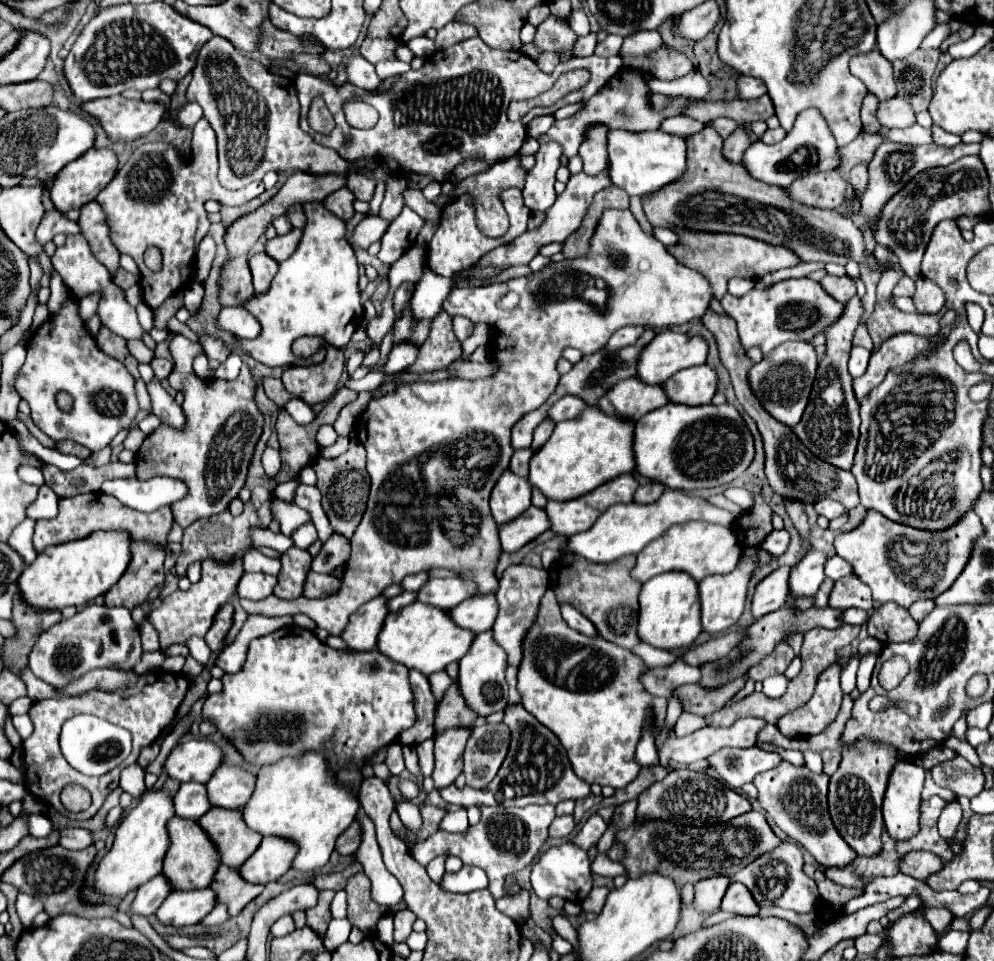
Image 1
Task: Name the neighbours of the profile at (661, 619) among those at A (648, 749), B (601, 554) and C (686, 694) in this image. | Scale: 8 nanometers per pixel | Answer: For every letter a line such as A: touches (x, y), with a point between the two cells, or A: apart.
A: apart
B: apart
C: apart

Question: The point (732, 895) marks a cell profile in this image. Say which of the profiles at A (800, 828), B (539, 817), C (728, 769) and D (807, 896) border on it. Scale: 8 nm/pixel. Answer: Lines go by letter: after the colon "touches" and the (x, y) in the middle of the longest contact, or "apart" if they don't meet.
A: apart
B: apart
C: apart
D: touches (749, 891)

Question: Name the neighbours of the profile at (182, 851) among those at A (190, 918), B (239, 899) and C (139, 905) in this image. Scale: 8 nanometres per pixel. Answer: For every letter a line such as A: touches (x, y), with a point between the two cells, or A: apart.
A: touches (192, 889)
B: touches (214, 874)
C: touches (168, 880)

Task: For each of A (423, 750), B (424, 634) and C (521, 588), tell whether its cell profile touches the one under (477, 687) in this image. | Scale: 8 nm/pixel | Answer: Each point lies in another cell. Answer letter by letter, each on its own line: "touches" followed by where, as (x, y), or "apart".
A: apart
B: touches (468, 648)
C: touches (501, 646)

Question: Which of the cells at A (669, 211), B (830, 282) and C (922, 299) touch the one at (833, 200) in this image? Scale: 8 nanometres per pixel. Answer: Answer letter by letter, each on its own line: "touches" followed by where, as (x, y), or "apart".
A: touches (807, 204)
B: apart
C: apart

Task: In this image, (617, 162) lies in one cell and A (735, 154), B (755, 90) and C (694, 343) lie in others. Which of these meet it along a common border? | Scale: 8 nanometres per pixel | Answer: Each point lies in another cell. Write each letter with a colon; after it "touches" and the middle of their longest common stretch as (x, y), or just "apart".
A: apart
B: apart
C: apart

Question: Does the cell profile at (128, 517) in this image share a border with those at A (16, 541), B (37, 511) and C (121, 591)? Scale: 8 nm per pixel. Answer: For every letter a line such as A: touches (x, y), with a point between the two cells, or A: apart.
A: touches (32, 539)
B: touches (54, 516)
C: touches (150, 540)

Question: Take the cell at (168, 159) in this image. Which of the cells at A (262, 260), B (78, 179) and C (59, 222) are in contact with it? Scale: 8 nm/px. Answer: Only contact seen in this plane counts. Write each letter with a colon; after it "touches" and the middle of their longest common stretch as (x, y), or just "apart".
A: apart
B: touches (107, 185)
C: apart

